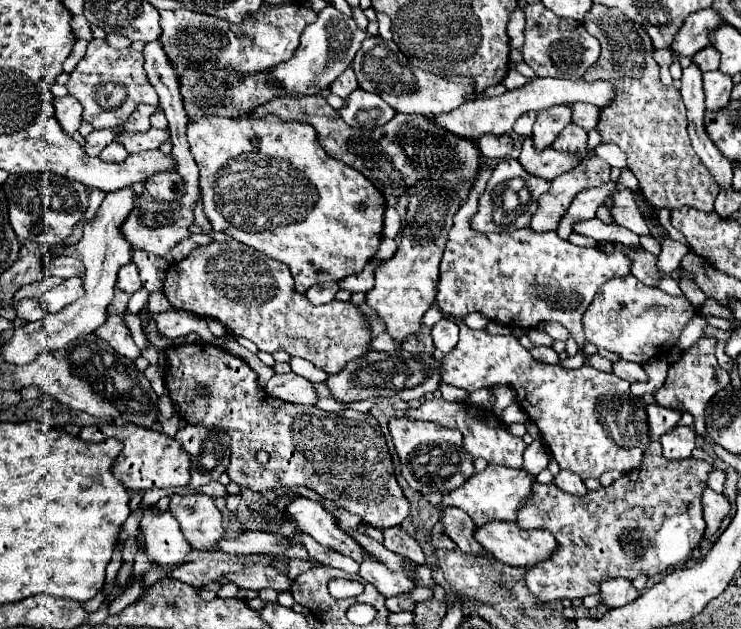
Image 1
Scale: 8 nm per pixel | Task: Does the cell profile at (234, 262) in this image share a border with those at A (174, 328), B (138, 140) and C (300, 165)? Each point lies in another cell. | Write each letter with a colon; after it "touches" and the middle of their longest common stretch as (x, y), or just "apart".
A: touches (189, 312)
B: apart
C: touches (272, 258)

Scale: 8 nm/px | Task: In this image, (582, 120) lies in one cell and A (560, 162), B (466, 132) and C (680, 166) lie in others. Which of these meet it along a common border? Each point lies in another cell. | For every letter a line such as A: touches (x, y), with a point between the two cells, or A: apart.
A: apart
B: touches (585, 102)
C: touches (598, 117)

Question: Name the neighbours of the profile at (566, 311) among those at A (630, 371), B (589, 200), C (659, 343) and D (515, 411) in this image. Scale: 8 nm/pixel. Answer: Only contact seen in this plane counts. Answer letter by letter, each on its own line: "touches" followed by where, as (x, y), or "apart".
A: apart
B: touches (560, 236)
C: touches (592, 301)
D: apart

